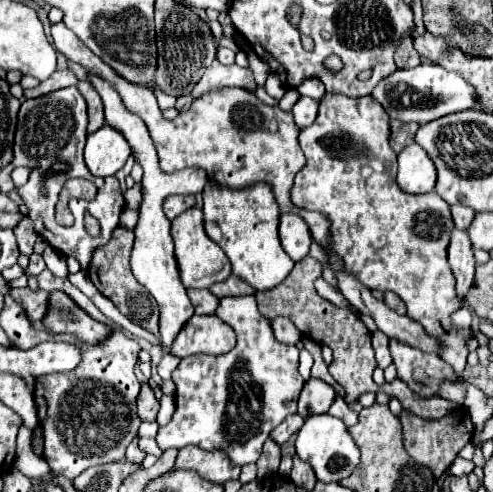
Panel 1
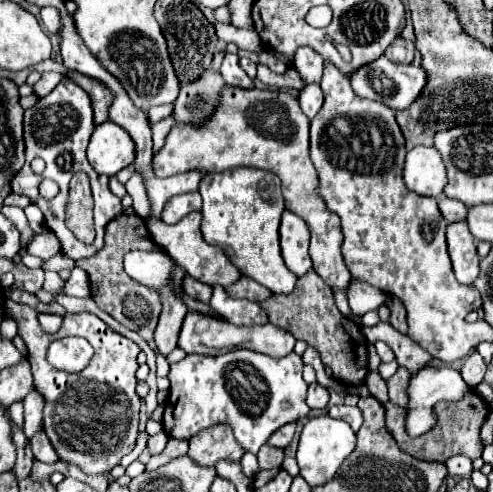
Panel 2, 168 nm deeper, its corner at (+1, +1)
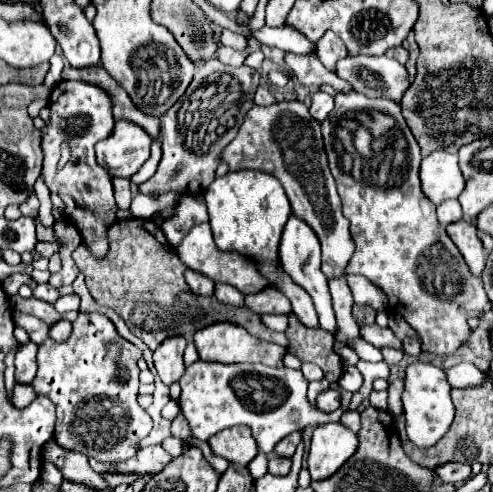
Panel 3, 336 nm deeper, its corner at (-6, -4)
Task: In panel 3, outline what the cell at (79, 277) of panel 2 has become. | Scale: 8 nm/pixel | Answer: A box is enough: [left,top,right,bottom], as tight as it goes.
[53,294,81,314]

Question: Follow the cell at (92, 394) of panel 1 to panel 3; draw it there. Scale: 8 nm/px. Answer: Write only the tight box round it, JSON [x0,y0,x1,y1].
[33,312,153,466]

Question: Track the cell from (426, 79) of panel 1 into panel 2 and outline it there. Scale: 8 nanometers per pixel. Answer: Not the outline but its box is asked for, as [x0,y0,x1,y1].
[348,57,424,111]

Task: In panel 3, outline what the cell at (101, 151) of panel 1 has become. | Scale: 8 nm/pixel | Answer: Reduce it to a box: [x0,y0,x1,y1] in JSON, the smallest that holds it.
[95,120,151,178]

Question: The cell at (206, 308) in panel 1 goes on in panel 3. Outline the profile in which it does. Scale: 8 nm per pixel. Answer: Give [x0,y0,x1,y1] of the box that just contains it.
[185,270,215,296]

